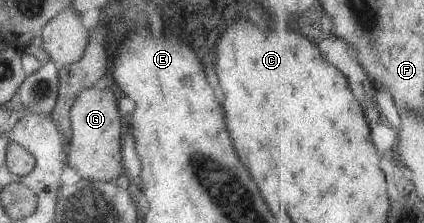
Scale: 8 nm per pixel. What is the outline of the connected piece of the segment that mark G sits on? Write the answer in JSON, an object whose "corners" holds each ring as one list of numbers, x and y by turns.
{"corners":[[108,87,102,90,86,88,82,90,70,109,71,137,67,148,67,164,80,175,90,181,114,180,124,170,120,156,120,115,117,99]]}

